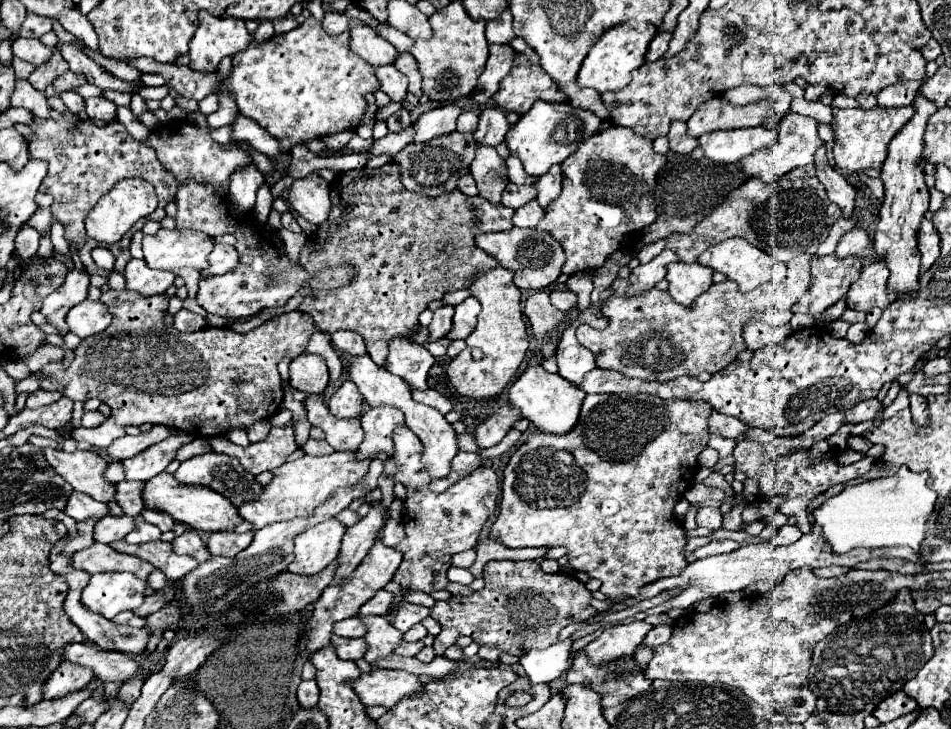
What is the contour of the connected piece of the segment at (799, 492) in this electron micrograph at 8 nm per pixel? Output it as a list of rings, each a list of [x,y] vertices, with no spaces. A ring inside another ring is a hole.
[[[750,439],[738,441],[732,455],[736,459],[734,469],[746,473],[752,479],[758,479],[761,499],[774,503],[778,507],[778,511],[782,511],[788,517],[794,515],[796,517],[796,525],[802,533],[811,532],[808,506],[815,497],[825,492],[834,483],[845,483],[864,475],[864,473],[868,473],[874,461],[876,461],[873,457],[865,456],[856,463],[847,466],[838,465],[836,457],[832,453],[826,453],[819,459],[821,463],[811,465],[808,462],[812,462],[813,459],[809,456],[810,451],[808,449],[792,451],[792,453],[788,453],[784,457],[770,459],[768,455],[764,455],[764,451],[760,451],[760,443],[750,441]],[[782,503],[784,503],[784,507],[782,507]]]

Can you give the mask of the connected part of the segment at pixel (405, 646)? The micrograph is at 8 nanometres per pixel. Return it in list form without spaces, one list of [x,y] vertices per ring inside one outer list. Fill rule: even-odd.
[[[402,641],[396,653],[398,653],[398,655],[404,655],[404,657],[414,657],[422,647],[424,647],[422,641],[414,641],[414,643],[406,643],[406,641]]]

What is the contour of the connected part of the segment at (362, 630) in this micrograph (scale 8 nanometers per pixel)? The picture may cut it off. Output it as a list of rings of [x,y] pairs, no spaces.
[[[350,617],[346,621],[338,621],[334,625],[334,631],[340,637],[364,637],[366,635],[366,625],[358,617]]]

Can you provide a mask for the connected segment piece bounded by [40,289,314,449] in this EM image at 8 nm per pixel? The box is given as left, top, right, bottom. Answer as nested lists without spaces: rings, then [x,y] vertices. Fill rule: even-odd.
[[[110,289],[102,293],[100,301],[114,315],[112,325],[98,335],[86,337],[74,351],[76,357],[68,369],[64,369],[58,361],[46,365],[40,371],[44,373],[44,379],[40,381],[40,387],[44,391],[62,391],[72,401],[100,399],[112,409],[112,415],[100,427],[72,431],[74,439],[88,441],[90,445],[100,449],[108,447],[114,439],[126,435],[124,429],[128,425],[152,423],[166,425],[170,429],[180,429],[198,437],[216,437],[218,433],[226,433],[232,429],[248,429],[252,423],[276,415],[284,399],[278,363],[284,355],[300,355],[314,333],[314,321],[310,319],[310,315],[300,311],[284,313],[244,335],[234,333],[230,327],[204,327],[196,333],[180,333],[174,327],[164,327],[162,319],[168,309],[166,295],[144,297],[134,291]],[[236,379],[244,379],[244,385],[234,387]]]

